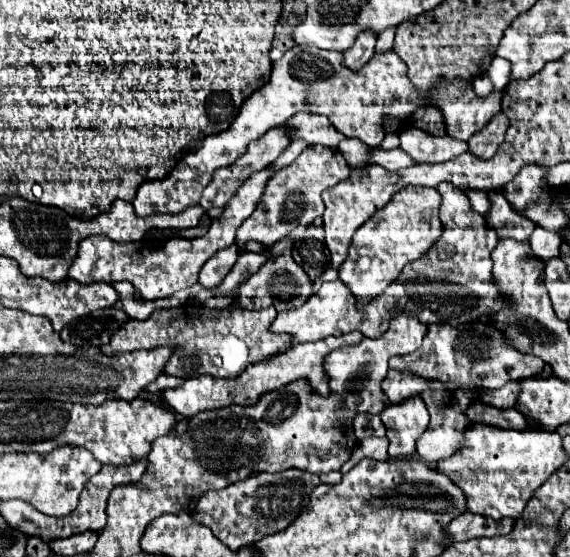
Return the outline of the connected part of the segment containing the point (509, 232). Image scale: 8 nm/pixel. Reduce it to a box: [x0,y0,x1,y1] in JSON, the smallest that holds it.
[485,191,535,241]

